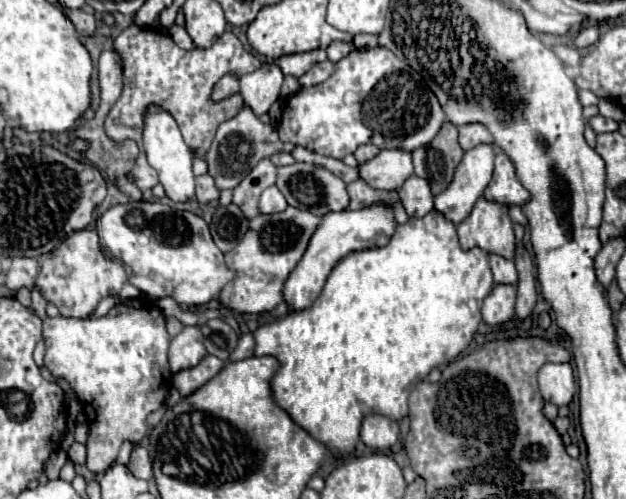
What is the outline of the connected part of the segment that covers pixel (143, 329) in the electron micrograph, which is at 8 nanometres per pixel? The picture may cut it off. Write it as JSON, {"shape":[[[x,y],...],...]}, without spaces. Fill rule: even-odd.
{"shape":[[[126,299],[118,305],[114,305],[110,309],[108,315],[100,317],[100,319],[76,319],[76,317],[46,317],[42,321],[42,339],[46,343],[46,355],[44,355],[44,365],[46,369],[54,375],[54,377],[62,377],[70,383],[70,387],[76,391],[82,407],[84,407],[84,415],[86,415],[86,423],[90,425],[90,433],[88,433],[88,469],[94,471],[94,473],[104,473],[118,457],[118,449],[124,441],[132,441],[132,443],[140,443],[146,435],[148,435],[148,425],[146,425],[146,419],[150,413],[154,413],[156,409],[160,409],[164,405],[164,399],[168,397],[170,393],[170,385],[172,385],[172,371],[168,367],[168,359],[166,359],[166,353],[168,353],[168,345],[170,345],[170,335],[166,331],[166,321],[164,321],[164,313],[160,311],[158,305],[148,305],[144,299]]]}

